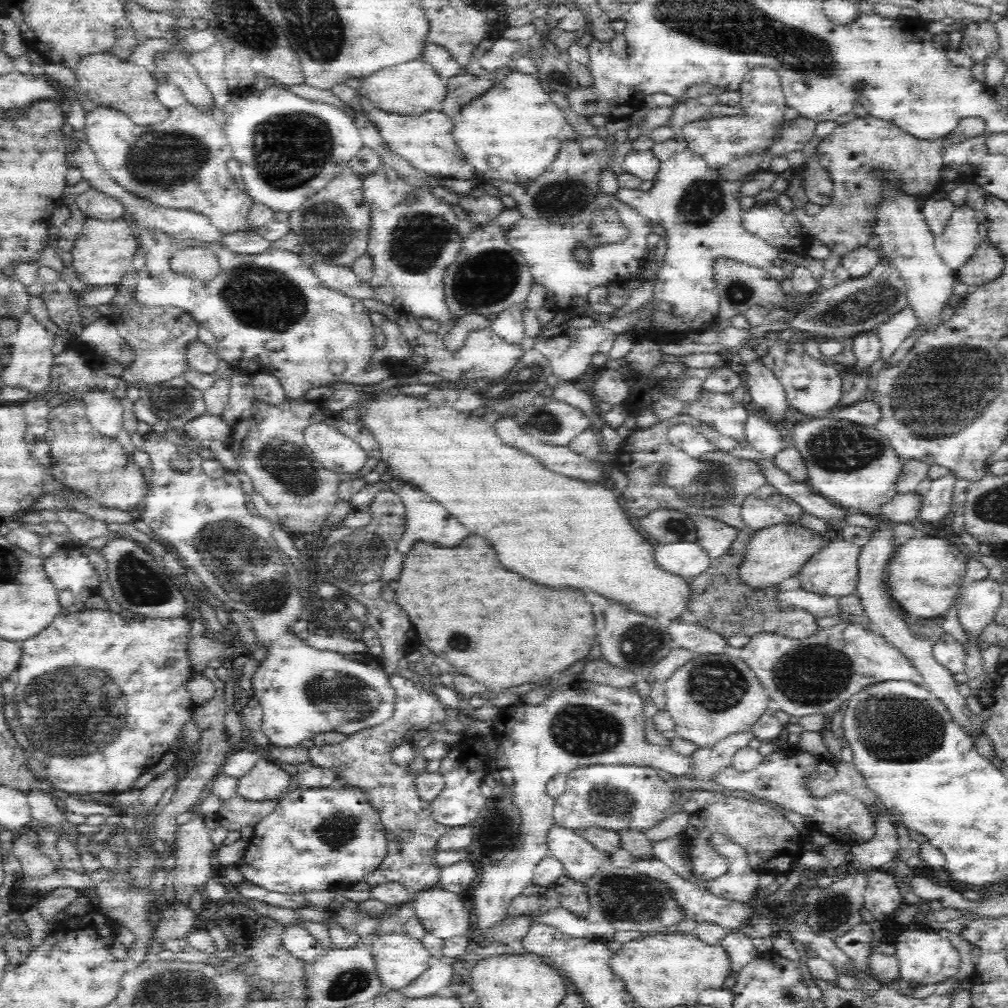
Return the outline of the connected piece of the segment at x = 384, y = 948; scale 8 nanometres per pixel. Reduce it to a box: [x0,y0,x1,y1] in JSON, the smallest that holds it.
[370,932,432,992]

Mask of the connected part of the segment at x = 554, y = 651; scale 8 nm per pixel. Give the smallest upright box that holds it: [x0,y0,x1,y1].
[394,534,596,688]

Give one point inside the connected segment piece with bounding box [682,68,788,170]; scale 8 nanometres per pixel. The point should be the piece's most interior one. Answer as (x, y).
(719, 140)

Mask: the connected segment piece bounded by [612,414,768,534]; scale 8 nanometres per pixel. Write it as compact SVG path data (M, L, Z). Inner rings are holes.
M682 414L668 422L658 422L656 426L646 430L642 428L632 430L632 434L628 434L620 442L612 466L628 476L628 488L622 494L626 498L628 512L634 514L636 518L646 518L650 512L660 510L658 502L664 498L670 500L670 510L676 512L688 510L690 514L702 514L706 518L714 518L716 522L722 522L740 534L742 530L746 530L742 522L744 498L758 486L768 484L764 464L758 458L740 458L720 450L706 452L700 460L692 460L692 456L674 446L668 438L670 430L682 424L688 424L694 430L702 426L700 420Z

